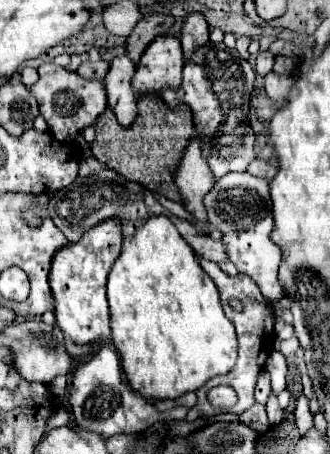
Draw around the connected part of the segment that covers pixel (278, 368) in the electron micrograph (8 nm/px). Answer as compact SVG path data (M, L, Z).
M268 358L266 360L266 370L272 376L272 392L280 394L286 388L286 358Z

